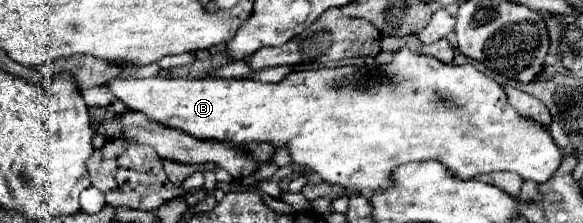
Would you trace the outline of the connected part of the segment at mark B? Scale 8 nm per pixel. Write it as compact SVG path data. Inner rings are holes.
M408 49L396 51L392 55L392 61L384 63L384 65L344 65L344 67L336 67L336 69L296 71L296 73L288 73L280 83L258 83L252 79L220 79L220 77L216 77L216 79L214 77L206 77L206 79L178 79L178 77L132 79L132 77L126 77L126 79L112 81L108 87L130 111L142 111L148 119L164 123L164 125L174 127L174 129L180 129L188 135L196 135L198 139L212 139L212 141L224 141L224 143L260 141L260 143L270 143L274 147L274 151L280 151L286 147L292 163L300 165L302 169L306 169L310 173L316 173L328 185L344 187L350 195L370 195L372 191L392 187L392 171L404 163L410 163L410 161L430 161L432 159L432 161L444 163L444 167L448 167L448 171L452 171L452 175L456 175L458 179L474 179L482 173L492 173L492 171L512 171L512 173L518 173L522 179L546 181L558 169L558 165L564 157L564 151L560 147L556 147L548 129L544 129L542 125L538 125L530 119L520 117L506 103L506 93L496 81L492 81L490 77L486 77L484 73L474 69L472 65L446 65L434 57L416 55Z

